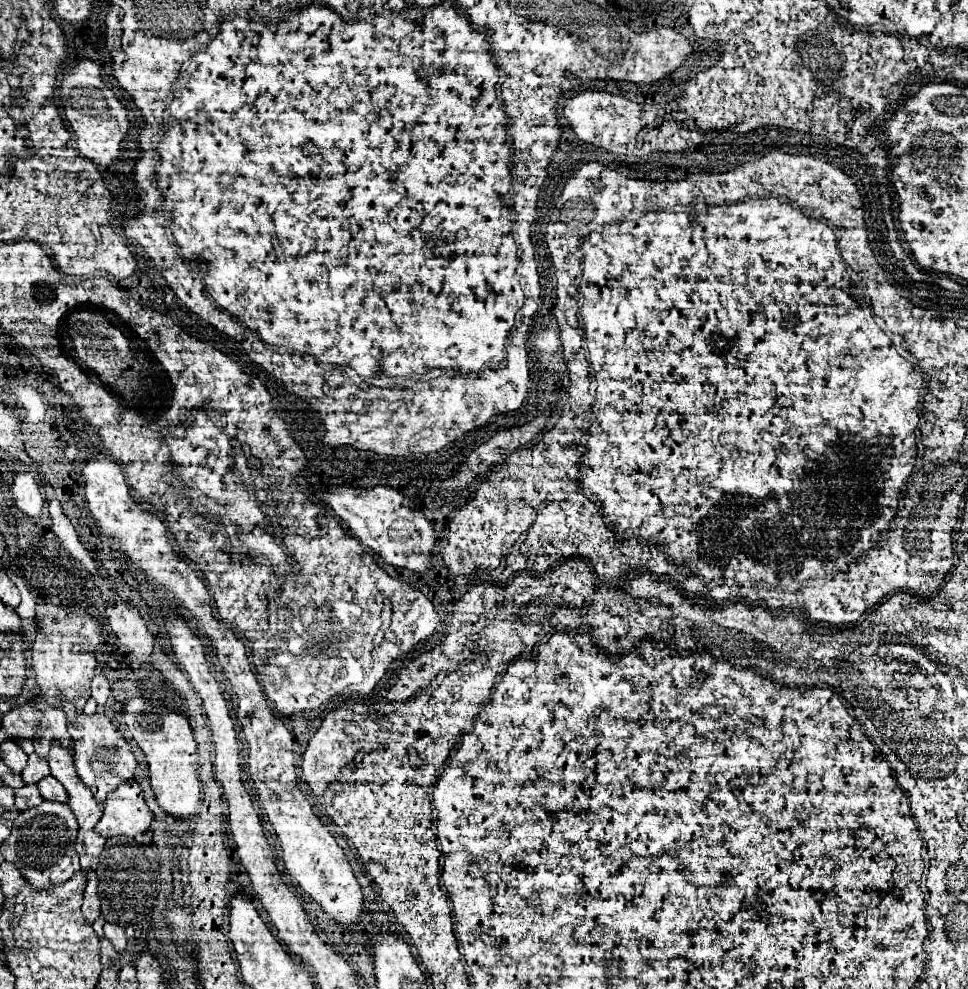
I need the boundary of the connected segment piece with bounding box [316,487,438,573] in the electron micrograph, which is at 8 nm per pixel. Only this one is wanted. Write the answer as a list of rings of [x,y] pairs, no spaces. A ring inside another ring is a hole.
[[[338,487],[334,491],[318,489],[316,497],[328,503],[334,509],[334,513],[342,519],[342,523],[346,523],[350,533],[358,537],[362,545],[378,553],[386,563],[410,569],[414,573],[424,573],[432,569],[434,555],[428,549],[434,549],[438,545],[438,537],[432,533],[432,523],[420,509],[402,505],[404,495],[392,491],[390,487],[374,487],[362,493],[358,493],[358,489],[352,487]]]

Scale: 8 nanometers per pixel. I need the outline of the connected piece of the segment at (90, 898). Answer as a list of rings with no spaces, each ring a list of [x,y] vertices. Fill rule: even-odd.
[[[88,873],[88,885],[84,889],[84,903],[82,903],[82,915],[88,923],[94,923],[100,917],[100,899],[98,899],[98,879],[96,873]]]

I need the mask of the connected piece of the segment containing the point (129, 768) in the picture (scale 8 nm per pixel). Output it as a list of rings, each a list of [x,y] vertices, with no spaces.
[[[64,703],[64,713],[68,717],[68,733],[74,739],[74,765],[80,779],[88,785],[98,801],[104,801],[110,791],[114,791],[124,779],[132,779],[136,771],[136,757],[128,741],[114,729],[106,715],[84,715],[76,713],[72,703]]]

